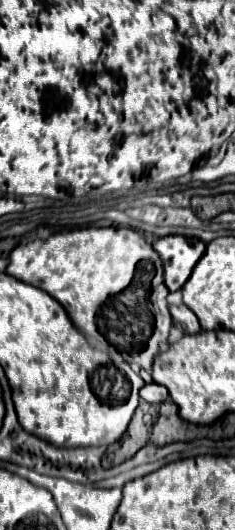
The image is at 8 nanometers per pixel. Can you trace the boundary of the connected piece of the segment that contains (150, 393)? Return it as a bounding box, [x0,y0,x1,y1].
[141,382,169,404]

